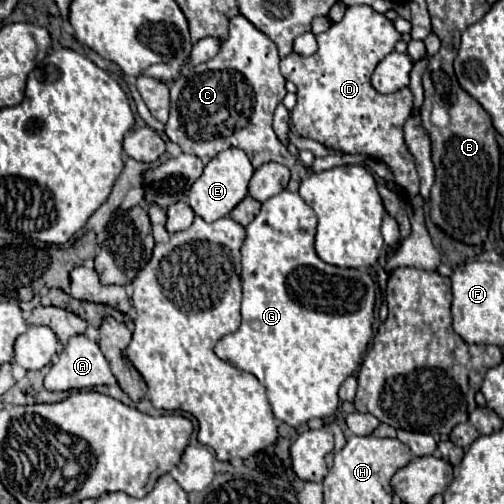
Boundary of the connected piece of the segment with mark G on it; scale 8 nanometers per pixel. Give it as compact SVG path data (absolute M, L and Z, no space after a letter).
M291 191L267 199L259 215L247 225L247 237L241 247L241 325L239 331L217 341L219 359L253 373L267 389L269 403L279 421L297 427L313 417L329 417L335 413L341 383L359 367L363 353L373 337L373 311L377 285L367 269L341 269L327 265L315 253L317 227L315 211Z

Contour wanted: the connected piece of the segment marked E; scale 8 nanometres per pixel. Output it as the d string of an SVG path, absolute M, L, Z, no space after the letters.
M229 147L215 155L203 169L203 175L193 183L189 191L189 205L195 215L203 217L205 221L217 221L233 211L233 207L247 195L247 185L253 175L253 167L239 147Z

